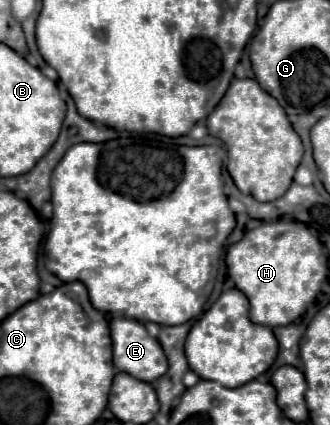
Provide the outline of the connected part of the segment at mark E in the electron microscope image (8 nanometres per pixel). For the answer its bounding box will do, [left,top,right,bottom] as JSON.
[111,317,167,383]

